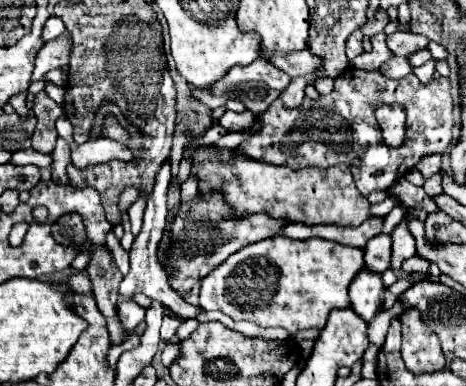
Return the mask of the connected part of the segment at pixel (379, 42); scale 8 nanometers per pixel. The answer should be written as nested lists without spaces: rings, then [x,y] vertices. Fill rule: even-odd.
[[[384,32],[376,34],[371,38],[372,50],[369,53],[362,53],[350,61],[352,68],[358,68],[366,71],[379,70],[381,65],[394,55],[389,51],[386,45],[387,36]]]

